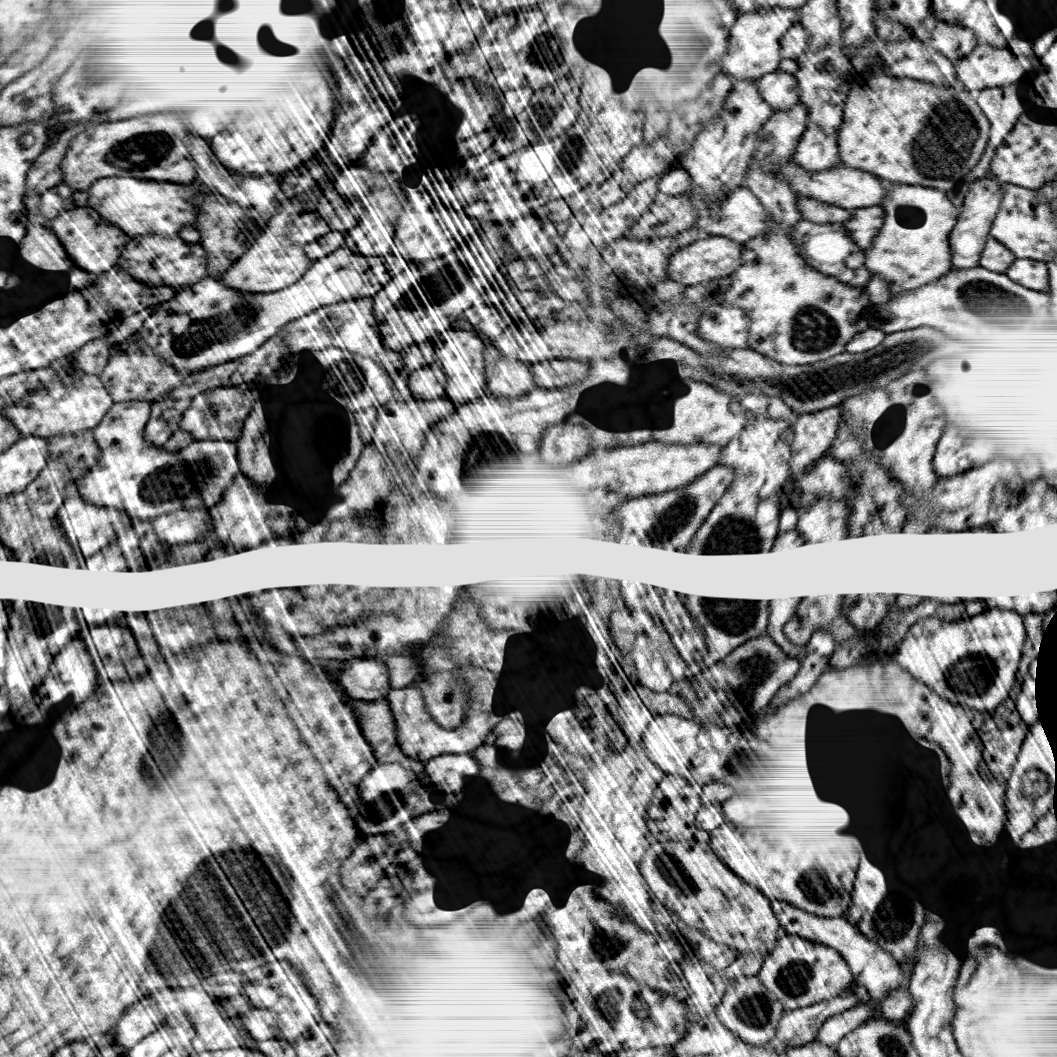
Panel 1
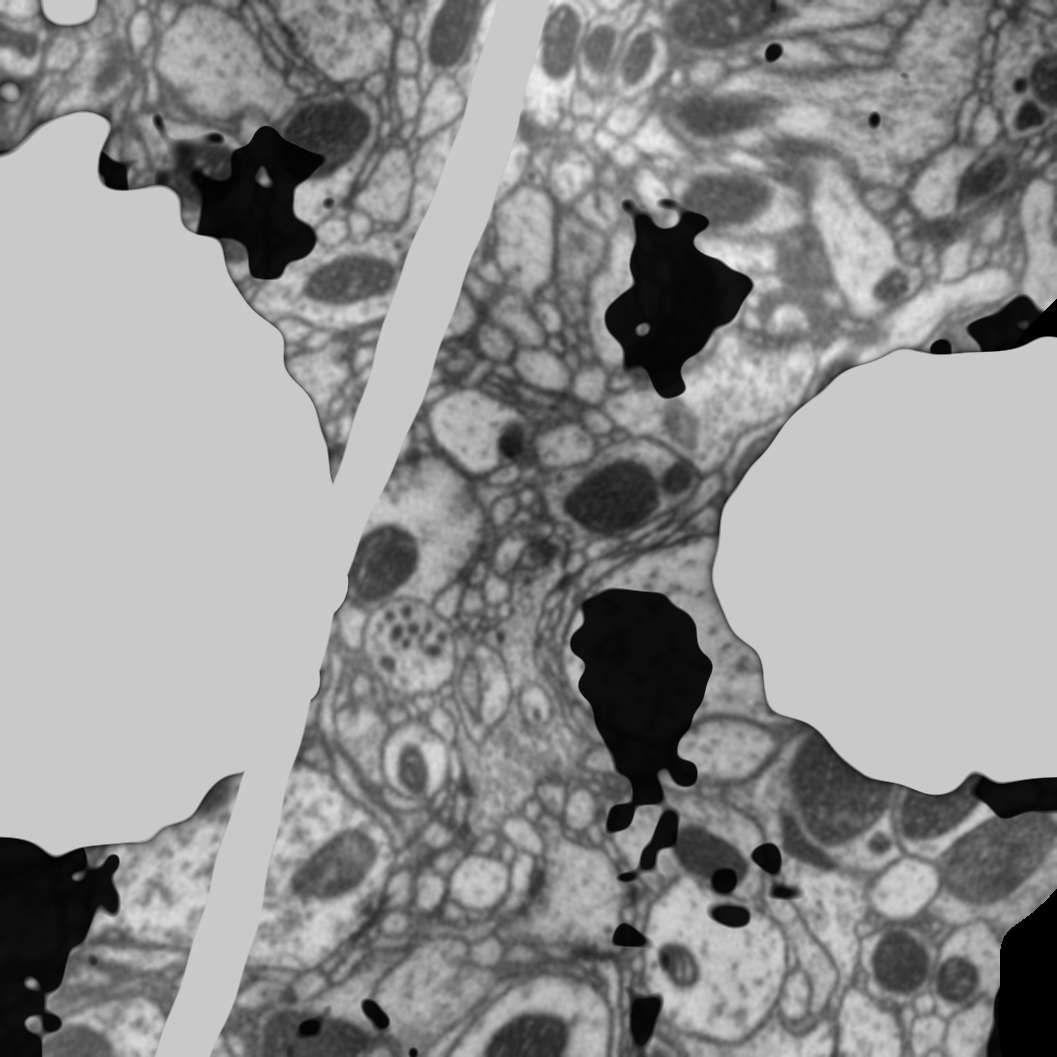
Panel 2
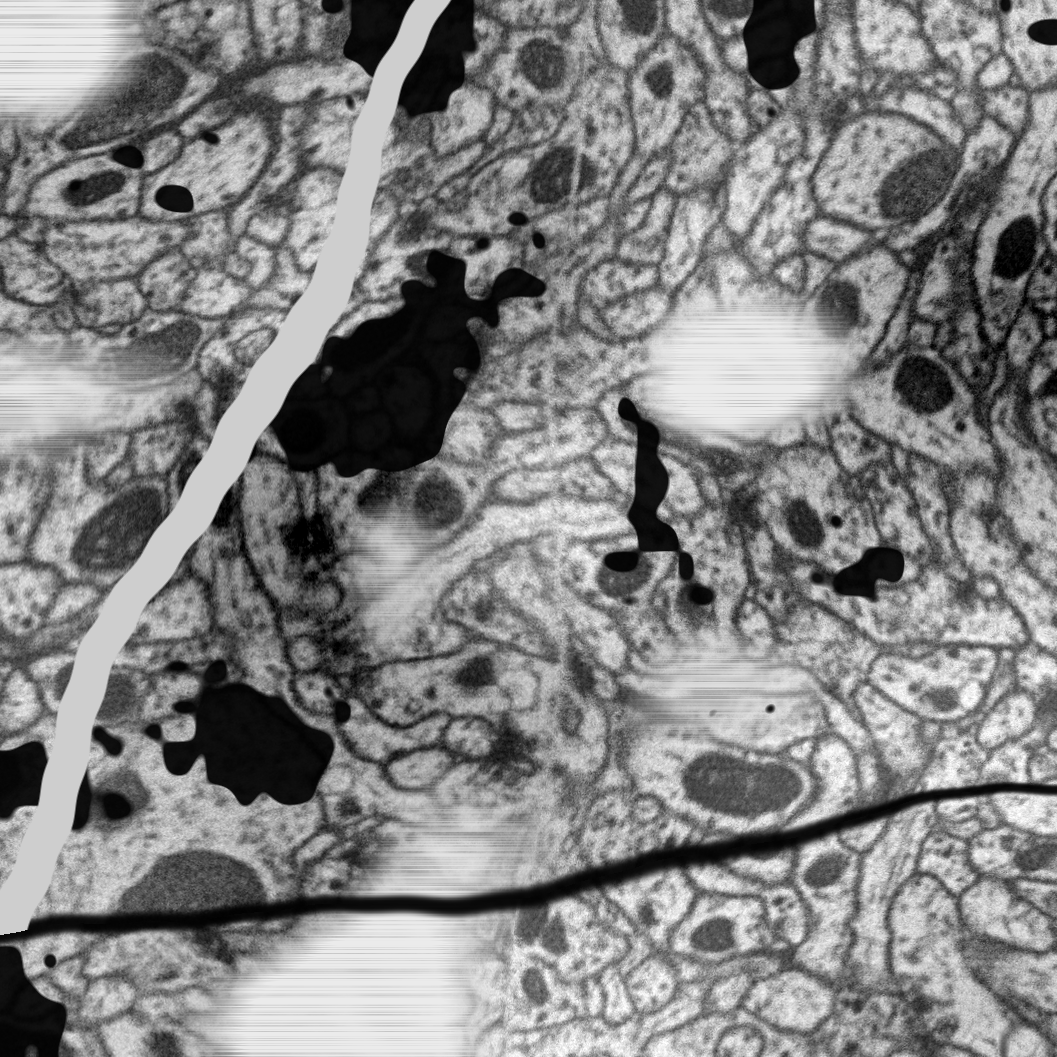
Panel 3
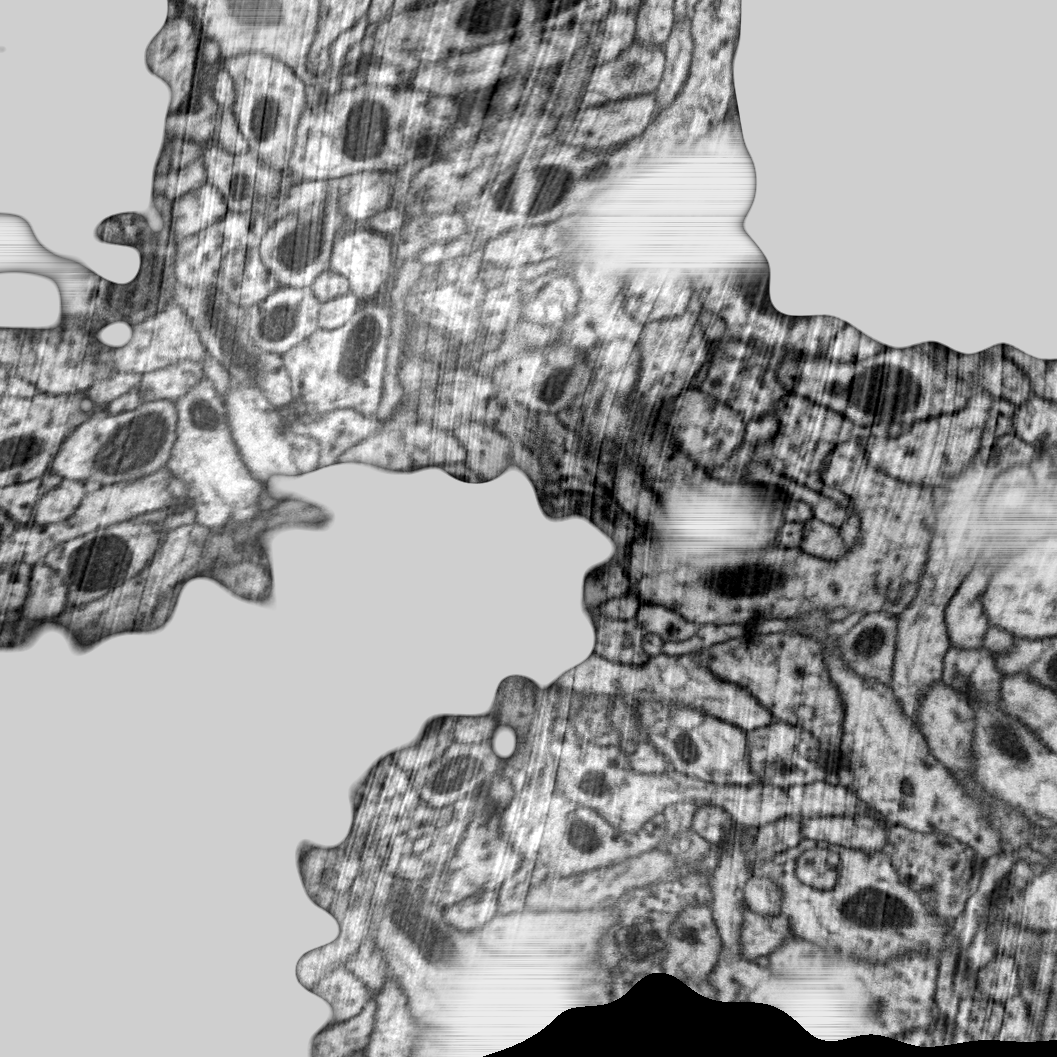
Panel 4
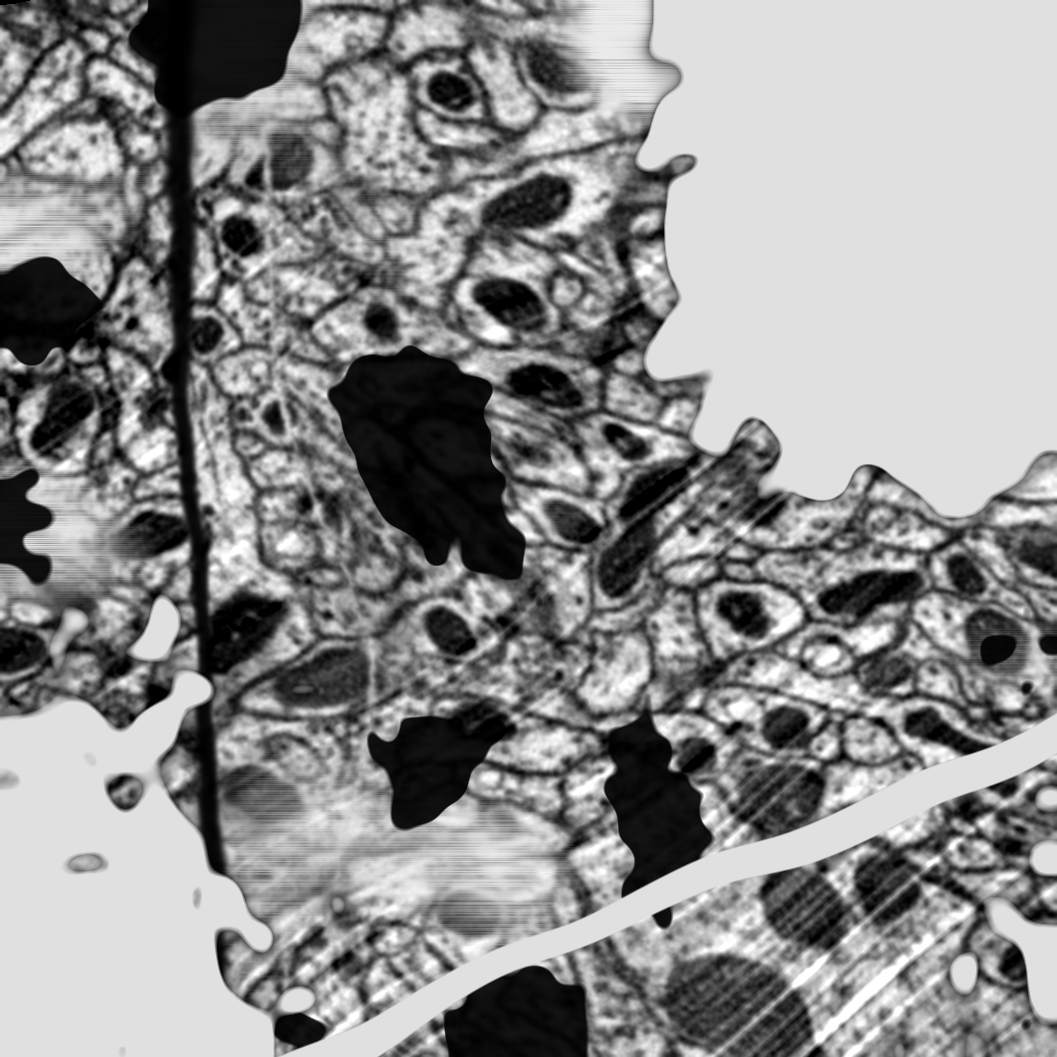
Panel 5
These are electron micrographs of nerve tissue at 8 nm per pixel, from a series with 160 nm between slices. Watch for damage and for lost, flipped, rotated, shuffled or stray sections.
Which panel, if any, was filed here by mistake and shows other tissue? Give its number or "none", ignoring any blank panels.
2

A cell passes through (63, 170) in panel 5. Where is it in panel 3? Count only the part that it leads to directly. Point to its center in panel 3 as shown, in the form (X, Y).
(888, 31)

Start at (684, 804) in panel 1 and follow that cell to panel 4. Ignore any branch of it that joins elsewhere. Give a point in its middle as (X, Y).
(620, 642)

